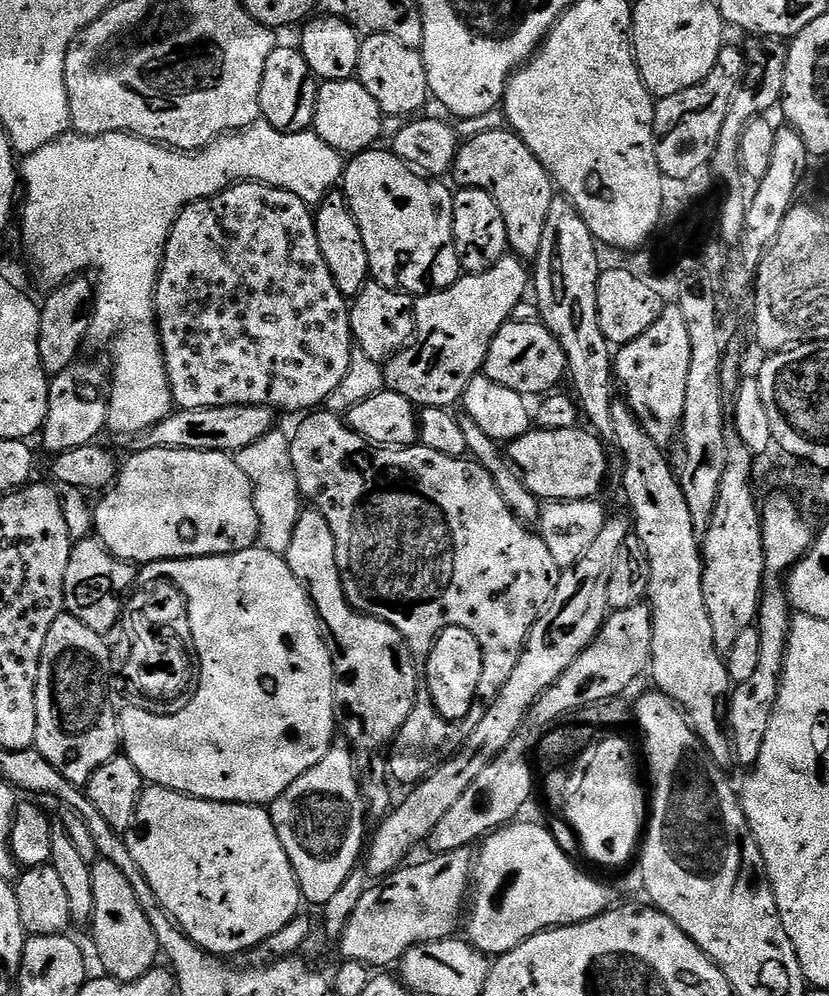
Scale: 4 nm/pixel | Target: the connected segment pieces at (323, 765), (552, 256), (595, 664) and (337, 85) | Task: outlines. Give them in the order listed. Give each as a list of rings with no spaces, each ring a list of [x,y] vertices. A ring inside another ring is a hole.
[[[334,746],[302,778],[291,784],[270,805],[274,830],[282,838],[282,846],[294,866],[300,895],[316,906],[323,906],[338,894],[338,886],[361,863],[370,832],[364,797],[358,791],[352,749]]]
[[[567,198],[553,199],[550,214],[546,218],[546,230],[542,230],[542,246],[534,261],[534,303],[538,309],[539,319],[548,327],[550,334],[558,338],[568,363],[567,375],[572,380],[571,391],[578,401],[578,407],[585,421],[589,420],[591,427],[601,437],[615,437],[614,414],[612,405],[612,384],[614,388],[614,352],[608,339],[602,334],[602,326],[598,322],[598,278],[602,271],[602,263],[596,257],[598,241],[586,222],[578,214],[578,210]]]
[[[647,603],[612,612],[604,621],[599,637],[593,640],[585,652],[578,654],[566,674],[562,674],[562,678],[558,678],[558,682],[554,682],[554,686],[550,686],[536,700],[536,705],[530,713],[531,719],[536,719],[538,723],[544,724],[543,726],[552,726],[582,706],[590,706],[590,702],[624,696],[627,688],[643,672],[645,675],[649,671],[653,638],[652,609]]]
[[[355,78],[351,80],[325,80],[320,84],[312,128],[316,135],[322,138],[322,142],[334,146],[334,150],[338,150],[341,154],[366,152],[377,143],[376,139],[381,139],[383,127],[384,116],[378,102],[374,102],[374,98],[370,98],[366,86],[362,86],[359,80]]]

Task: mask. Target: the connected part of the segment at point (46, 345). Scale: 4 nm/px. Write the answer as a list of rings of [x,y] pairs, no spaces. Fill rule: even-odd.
[[[77,274],[49,292],[52,293],[42,300],[40,310],[40,357],[49,377],[53,377],[62,374],[62,370],[66,370],[71,364],[77,363],[79,356],[76,355],[88,340],[96,290],[87,275]]]

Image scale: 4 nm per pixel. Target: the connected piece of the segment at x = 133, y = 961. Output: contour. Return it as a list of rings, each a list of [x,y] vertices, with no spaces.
[[[97,859],[92,864],[94,878],[94,914],[90,921],[92,940],[100,955],[100,964],[113,980],[137,980],[157,967],[160,951],[154,942],[154,929],[146,922],[146,914],[134,894],[134,886],[126,879],[126,874],[114,866],[114,862]]]

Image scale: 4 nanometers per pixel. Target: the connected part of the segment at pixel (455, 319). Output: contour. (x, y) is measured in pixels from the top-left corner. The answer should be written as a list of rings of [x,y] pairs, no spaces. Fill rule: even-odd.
[[[509,254],[504,256],[488,272],[461,275],[449,288],[429,290],[415,301],[416,338],[403,348],[397,356],[383,365],[384,382],[387,391],[402,394],[411,404],[421,408],[451,409],[452,404],[459,405],[464,398],[466,386],[475,376],[484,371],[486,354],[490,344],[502,330],[502,326],[512,319],[512,312],[530,292],[530,272],[525,261]]]

